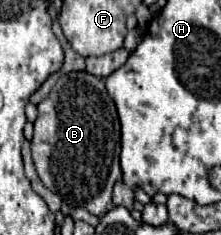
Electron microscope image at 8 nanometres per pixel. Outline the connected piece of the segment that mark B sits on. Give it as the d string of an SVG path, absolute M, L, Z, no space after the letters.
M87 71L63 75L51 89L49 97L39 103L39 117L35 121L35 135L31 141L33 163L43 185L57 193L69 207L83 207L89 213L103 217L111 201L113 185L121 177L119 149L121 149L119 117L113 99L105 91L105 81Z

